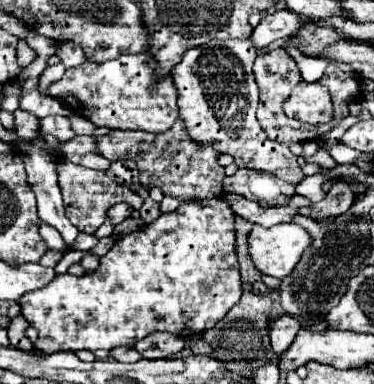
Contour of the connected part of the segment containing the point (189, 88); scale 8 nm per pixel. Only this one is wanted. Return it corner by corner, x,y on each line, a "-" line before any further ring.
215,39
197,49
189,49
183,61
173,69
179,117
185,123
187,135
195,143
205,143
211,145
217,153
231,155
239,167
265,171
287,183
297,185
305,179
297,157
289,151
289,147
271,141
255,117
259,103
259,89
251,71
255,57
257,51
247,39

